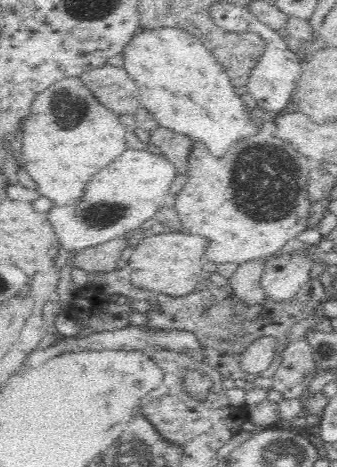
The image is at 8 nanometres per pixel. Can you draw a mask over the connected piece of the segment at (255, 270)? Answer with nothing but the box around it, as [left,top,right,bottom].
[228,258,267,306]

